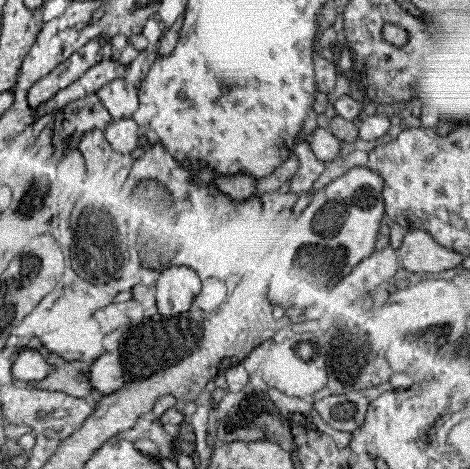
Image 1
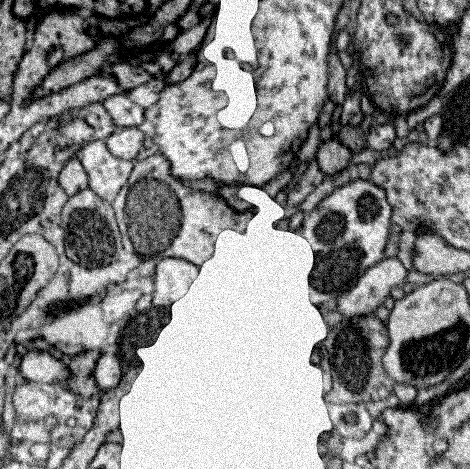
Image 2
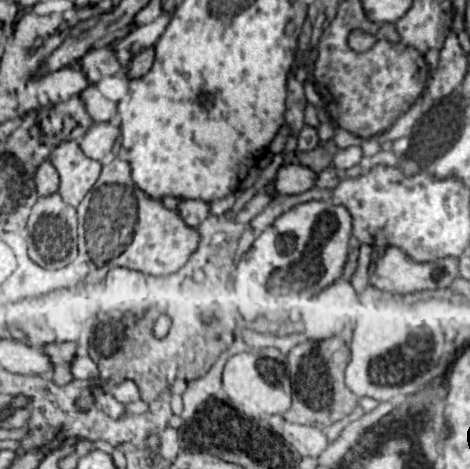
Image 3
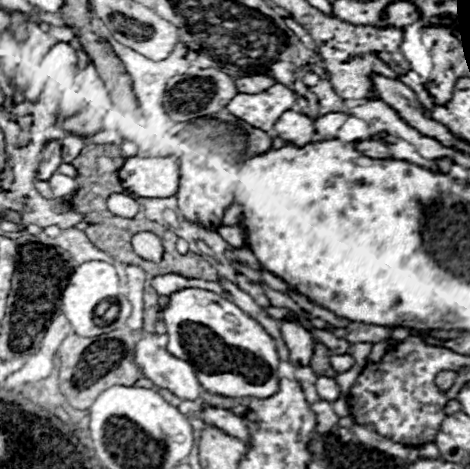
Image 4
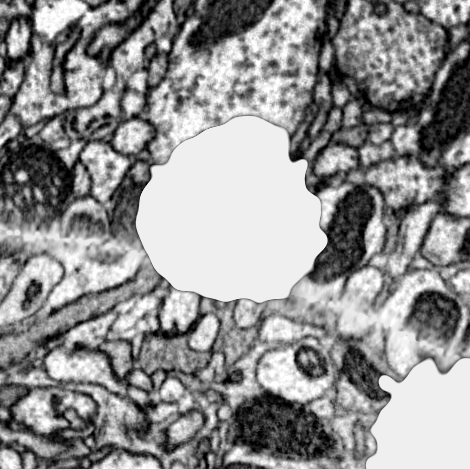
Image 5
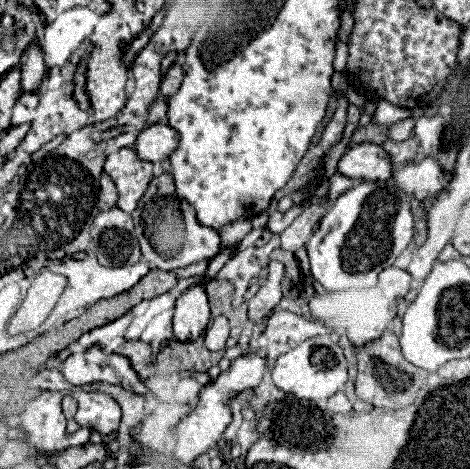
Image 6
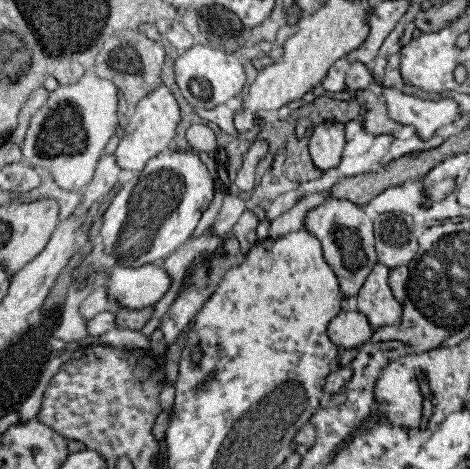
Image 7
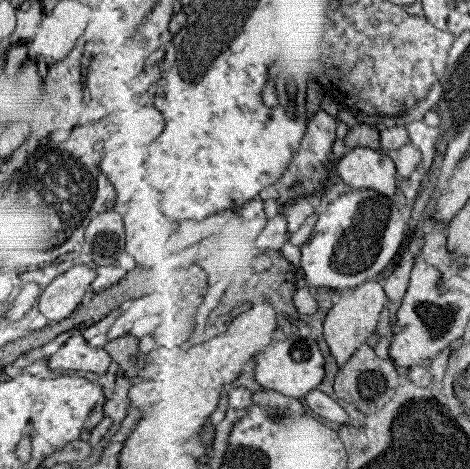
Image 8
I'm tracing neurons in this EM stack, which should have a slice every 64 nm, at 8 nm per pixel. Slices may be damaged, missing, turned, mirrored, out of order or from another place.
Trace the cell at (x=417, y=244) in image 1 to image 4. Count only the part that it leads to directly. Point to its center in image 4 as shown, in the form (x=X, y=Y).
(x=219, y=454)

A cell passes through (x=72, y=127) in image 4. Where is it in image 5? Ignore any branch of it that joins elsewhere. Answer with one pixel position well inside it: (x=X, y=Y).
(x=121, y=353)

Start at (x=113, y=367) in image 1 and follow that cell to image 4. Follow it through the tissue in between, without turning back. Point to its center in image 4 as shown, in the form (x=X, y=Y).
(x=72, y=147)

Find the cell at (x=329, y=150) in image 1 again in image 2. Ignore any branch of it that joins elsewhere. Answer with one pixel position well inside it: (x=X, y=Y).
(x=332, y=158)

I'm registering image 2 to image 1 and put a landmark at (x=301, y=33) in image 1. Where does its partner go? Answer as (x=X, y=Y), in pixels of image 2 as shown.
(x=319, y=35)

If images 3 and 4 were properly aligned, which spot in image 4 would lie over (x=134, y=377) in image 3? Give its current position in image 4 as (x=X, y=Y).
(x=73, y=188)

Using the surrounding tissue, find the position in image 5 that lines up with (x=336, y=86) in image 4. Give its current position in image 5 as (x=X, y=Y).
(x=85, y=100)

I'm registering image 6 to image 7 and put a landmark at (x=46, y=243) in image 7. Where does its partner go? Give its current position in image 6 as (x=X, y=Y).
(x=464, y=212)

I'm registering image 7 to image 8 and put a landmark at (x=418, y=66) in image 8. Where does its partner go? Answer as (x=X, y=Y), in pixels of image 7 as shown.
(x=70, y=390)

